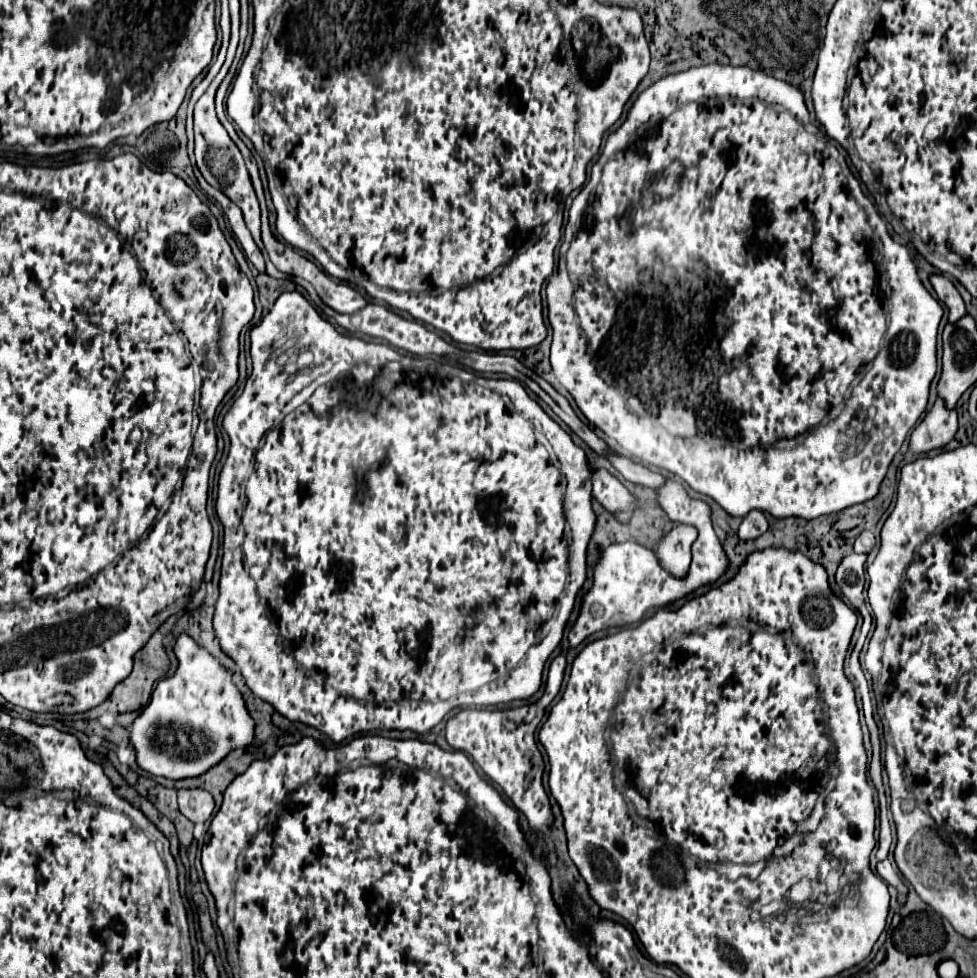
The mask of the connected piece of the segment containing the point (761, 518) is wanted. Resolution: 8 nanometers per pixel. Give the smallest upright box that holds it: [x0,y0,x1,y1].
[740,512,768,538]

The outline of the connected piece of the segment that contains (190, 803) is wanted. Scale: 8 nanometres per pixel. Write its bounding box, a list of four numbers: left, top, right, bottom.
[178,788,214,822]

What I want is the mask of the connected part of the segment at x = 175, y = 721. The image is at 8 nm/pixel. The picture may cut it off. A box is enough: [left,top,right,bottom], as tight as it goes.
[130,634,254,780]

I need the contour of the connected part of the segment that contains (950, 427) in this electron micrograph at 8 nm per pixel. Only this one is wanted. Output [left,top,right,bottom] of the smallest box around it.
[910,398,958,454]

